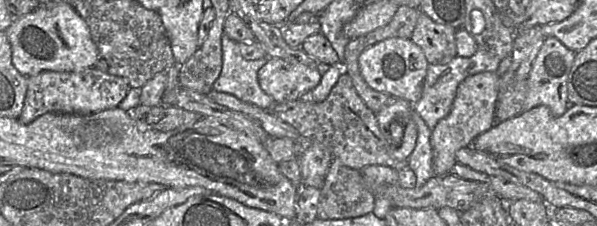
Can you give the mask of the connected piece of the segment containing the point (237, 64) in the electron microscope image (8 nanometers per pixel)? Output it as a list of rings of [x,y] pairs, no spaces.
[[[222,35],[222,69],[213,84],[212,91],[227,93],[243,102],[270,110],[277,103],[261,89],[258,83],[258,71],[270,57],[247,61],[240,56],[237,45],[238,43],[227,35]]]

